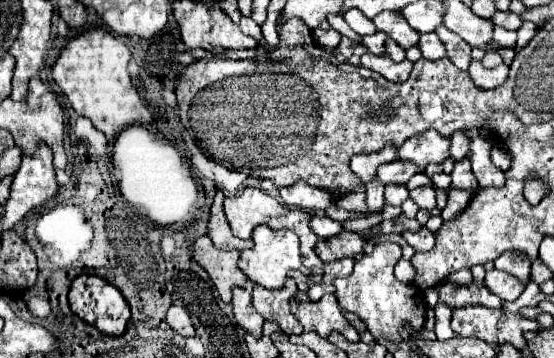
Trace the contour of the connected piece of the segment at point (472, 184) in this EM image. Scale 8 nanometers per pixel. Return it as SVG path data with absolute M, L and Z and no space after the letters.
M465 157L463 161L459 161L459 163L455 163L455 167L453 167L453 173L451 173L451 187L447 189L447 193L449 191L453 191L453 189L475 189L477 187L477 179L473 177L473 173L471 173L471 169L469 169L469 159Z

